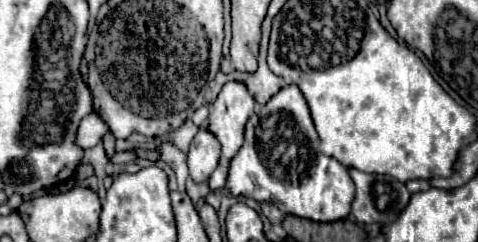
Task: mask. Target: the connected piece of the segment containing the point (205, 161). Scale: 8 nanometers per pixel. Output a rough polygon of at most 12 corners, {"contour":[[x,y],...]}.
{"contour":[[200,129],[188,151],[194,183],[206,183],[220,159],[214,135]]}

